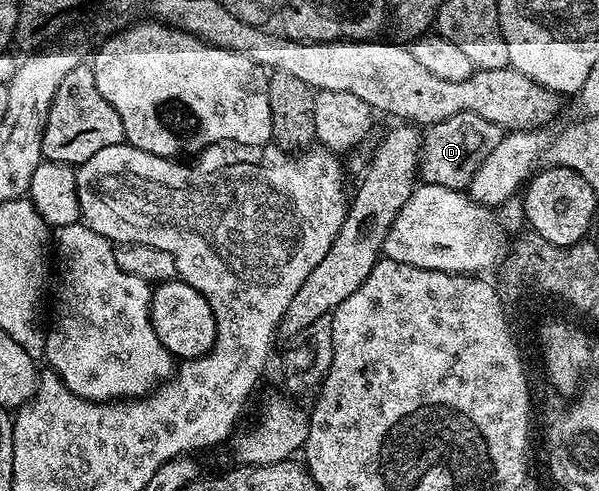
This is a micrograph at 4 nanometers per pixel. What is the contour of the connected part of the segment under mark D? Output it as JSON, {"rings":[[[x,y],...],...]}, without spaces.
{"rings":[[[474,113],[452,114],[425,130],[422,149],[418,152],[417,176],[423,185],[439,185],[459,191],[465,190],[481,164],[498,144],[500,126]]]}

